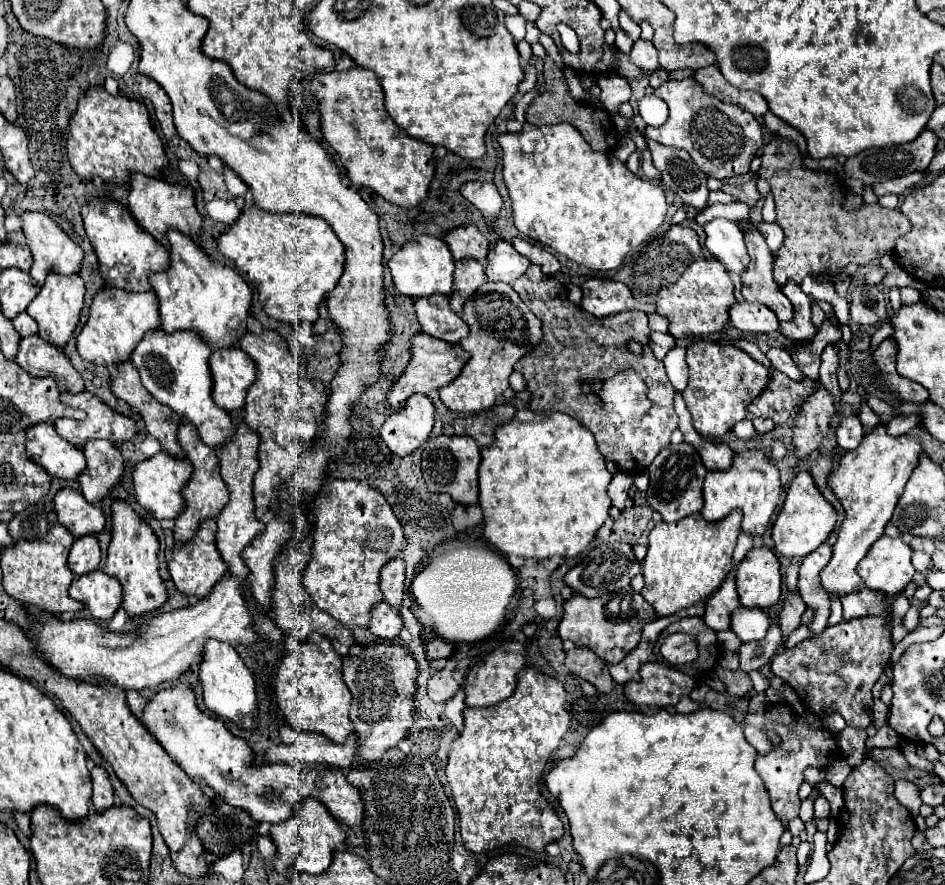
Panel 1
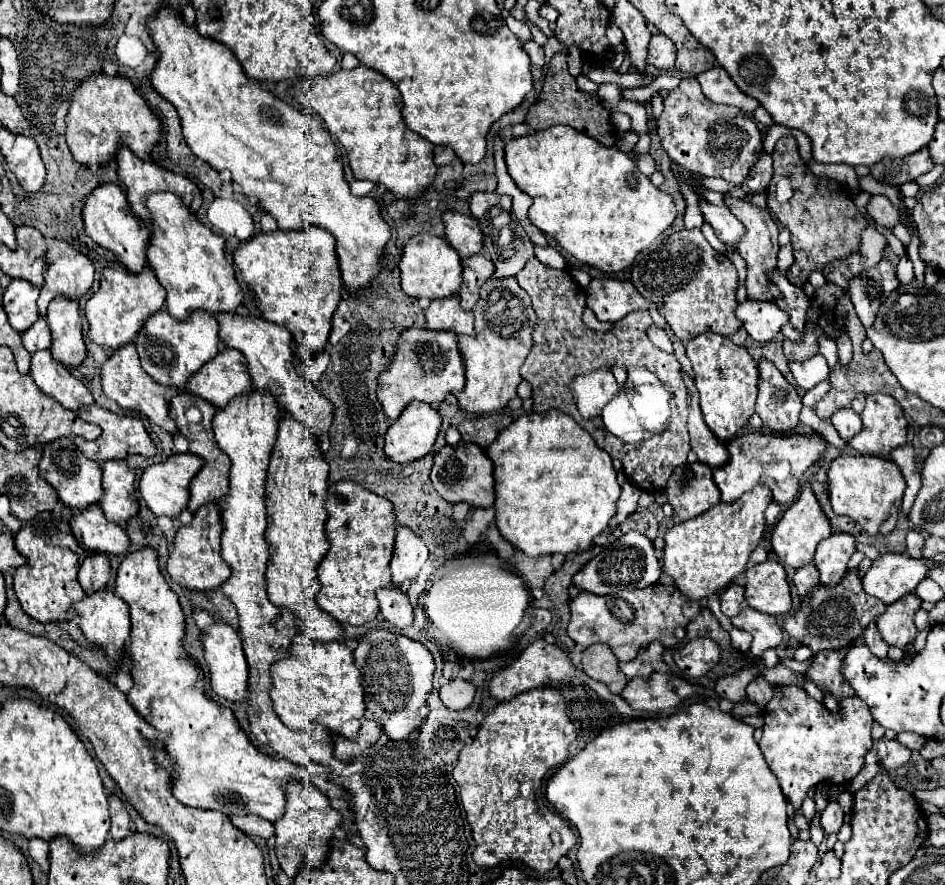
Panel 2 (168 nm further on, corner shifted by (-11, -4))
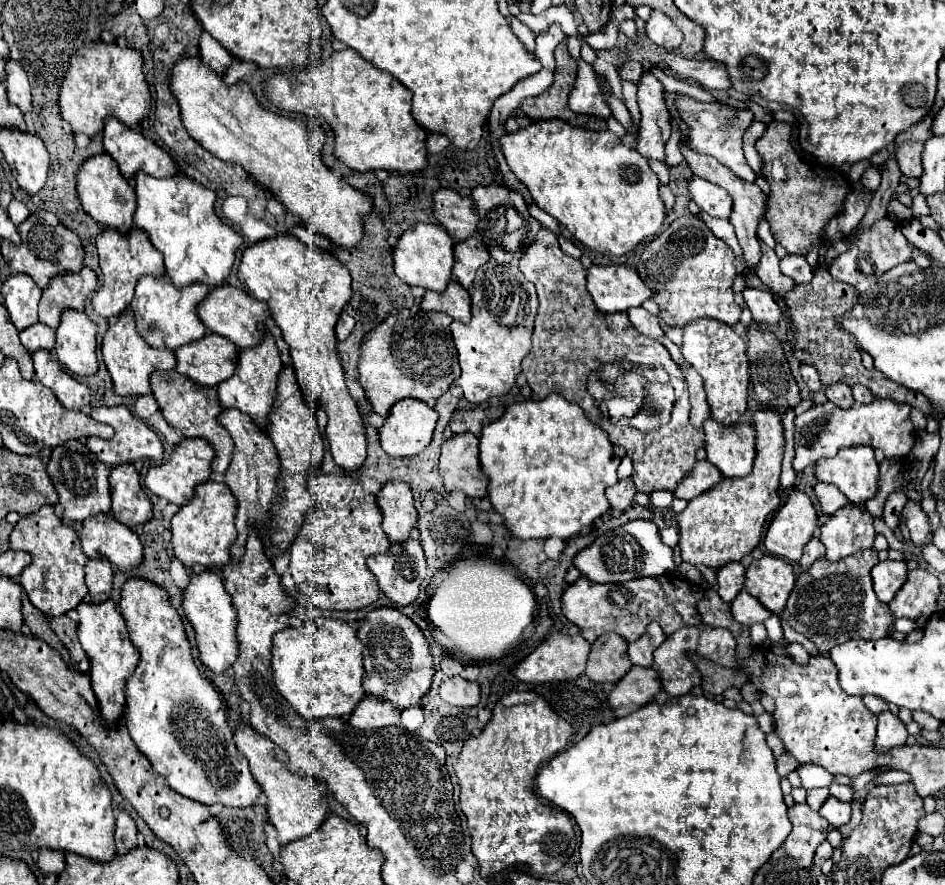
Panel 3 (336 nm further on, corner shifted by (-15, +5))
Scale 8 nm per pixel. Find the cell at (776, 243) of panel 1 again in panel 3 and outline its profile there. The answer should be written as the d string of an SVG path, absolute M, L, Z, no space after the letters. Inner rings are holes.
M787 255L785 259L781 259L781 271L783 275L791 277L797 285L809 283L813 279L813 269L807 263L807 259L801 255Z

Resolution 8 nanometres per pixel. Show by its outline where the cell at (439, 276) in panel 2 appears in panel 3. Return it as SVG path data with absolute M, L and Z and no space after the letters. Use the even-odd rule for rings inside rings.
M417 223L409 227L393 247L393 269L407 285L417 285L431 291L443 291L451 279L453 267L453 239L447 231L433 223Z

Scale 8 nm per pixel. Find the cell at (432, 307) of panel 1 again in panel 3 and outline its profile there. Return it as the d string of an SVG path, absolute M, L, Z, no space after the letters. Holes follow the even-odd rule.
M451 279L445 291L427 291L421 301L423 311L441 311L449 317L469 323L471 321L471 299L465 287L461 287L457 281Z

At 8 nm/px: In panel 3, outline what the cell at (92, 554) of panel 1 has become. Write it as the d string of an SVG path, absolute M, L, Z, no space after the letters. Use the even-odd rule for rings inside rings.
M93 559L87 561L85 567L85 581L89 587L89 595L93 603L103 603L111 595L113 589L113 567L107 559Z

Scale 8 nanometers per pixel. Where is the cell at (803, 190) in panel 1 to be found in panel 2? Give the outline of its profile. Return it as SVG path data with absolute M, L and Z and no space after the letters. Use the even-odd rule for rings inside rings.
M785 136L773 150L773 178L767 188L769 210L777 220L791 230L791 244L795 262L787 270L787 280L803 286L811 272L823 270L827 264L849 258L859 250L861 232L867 228L863 214L851 202L849 192L837 180L815 176L801 160L799 146L793 136Z

